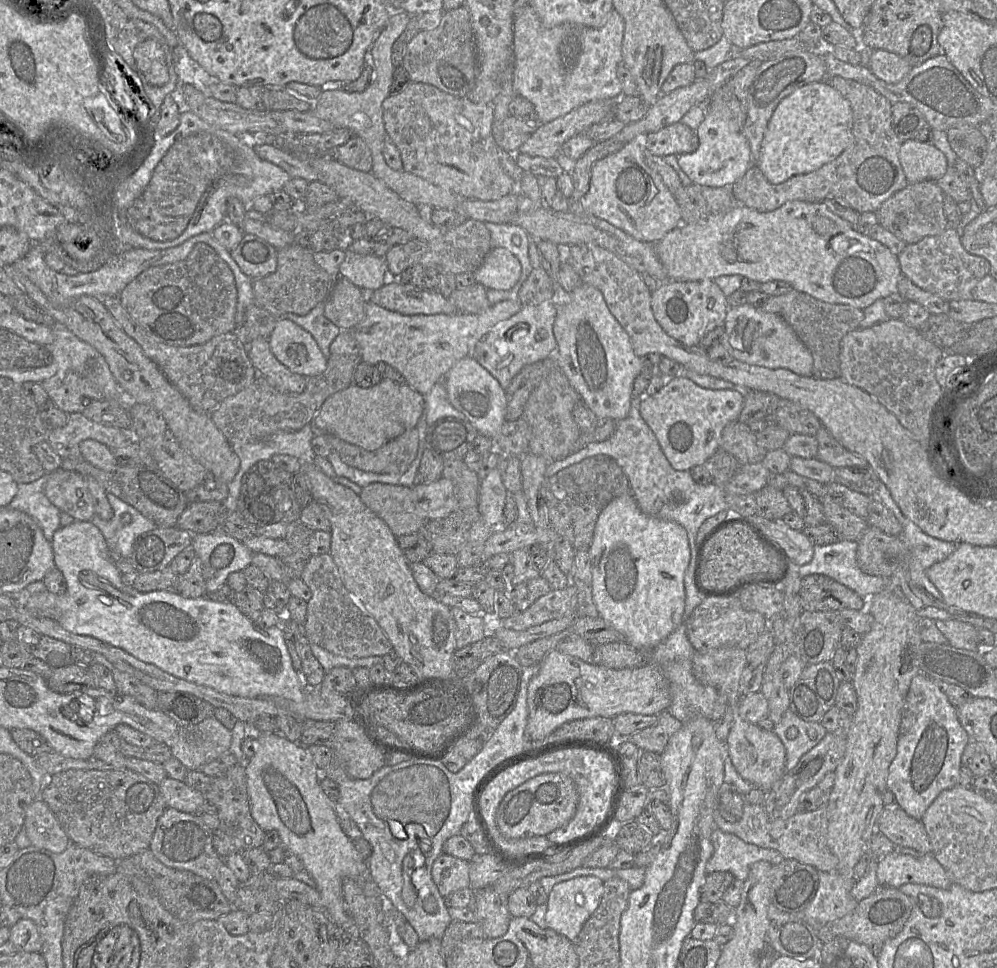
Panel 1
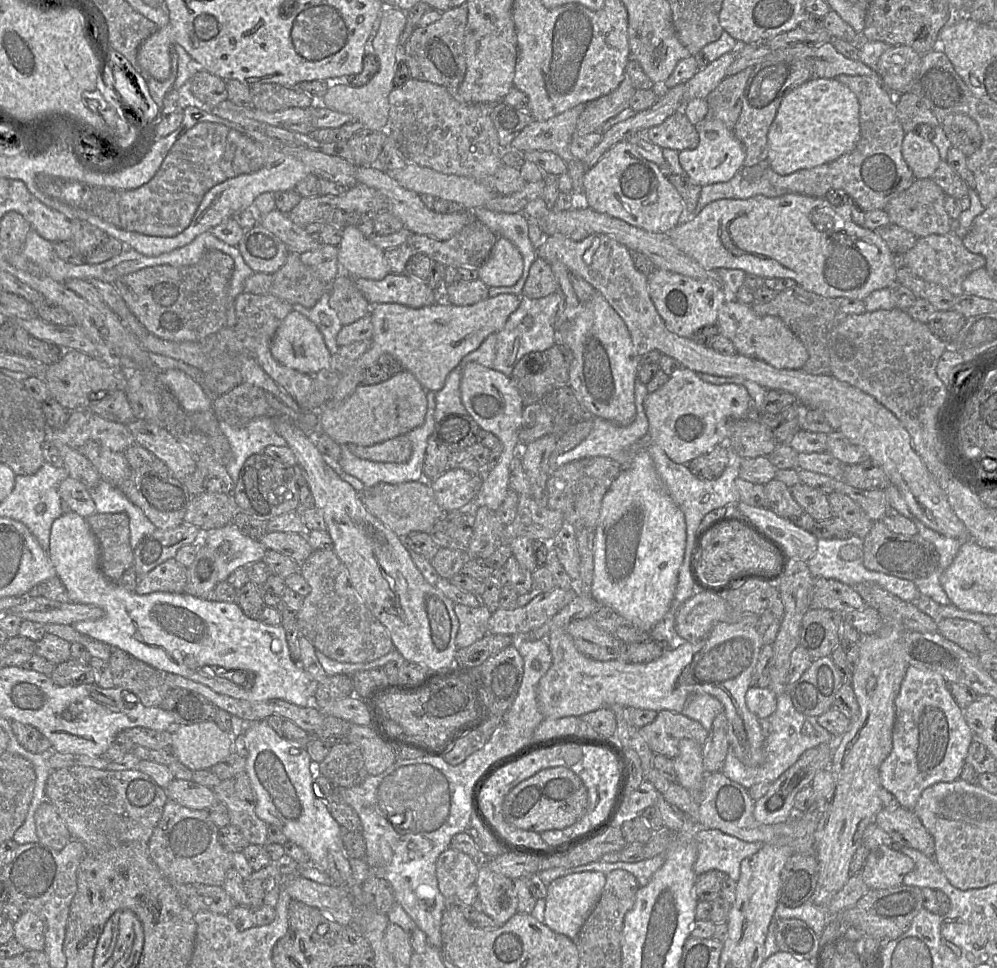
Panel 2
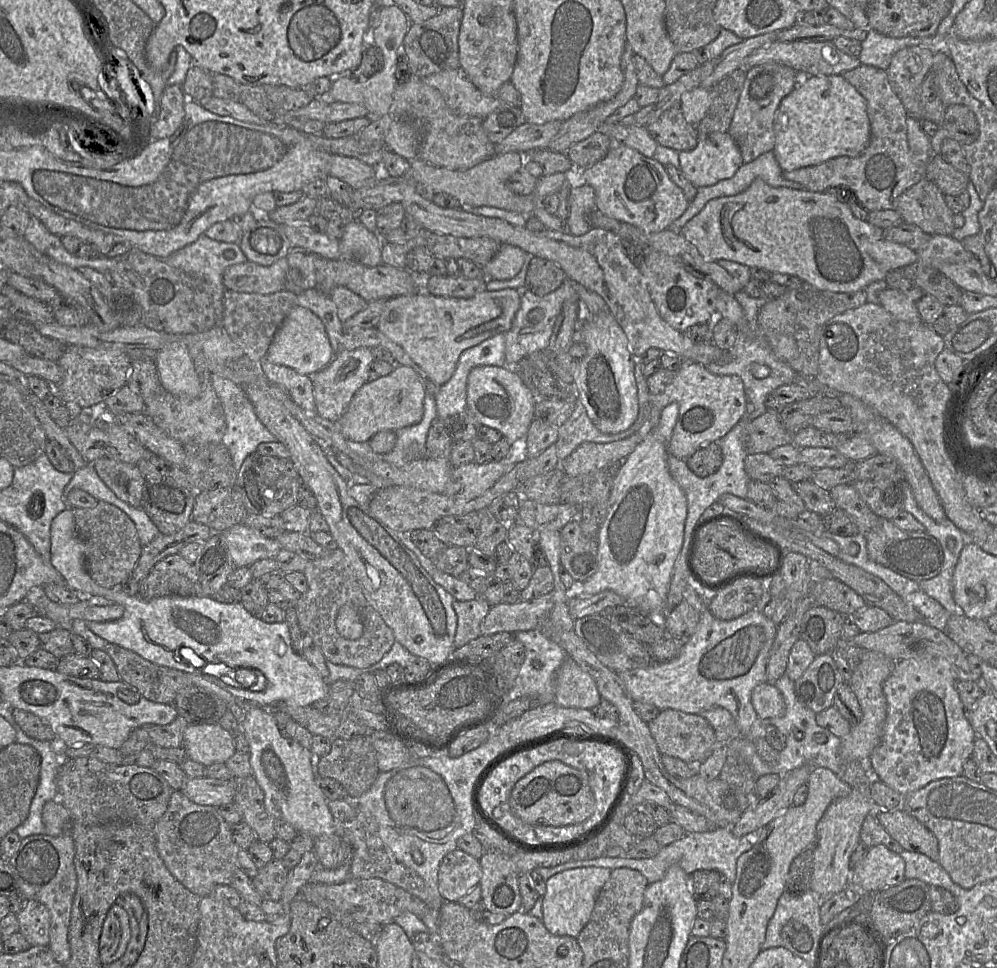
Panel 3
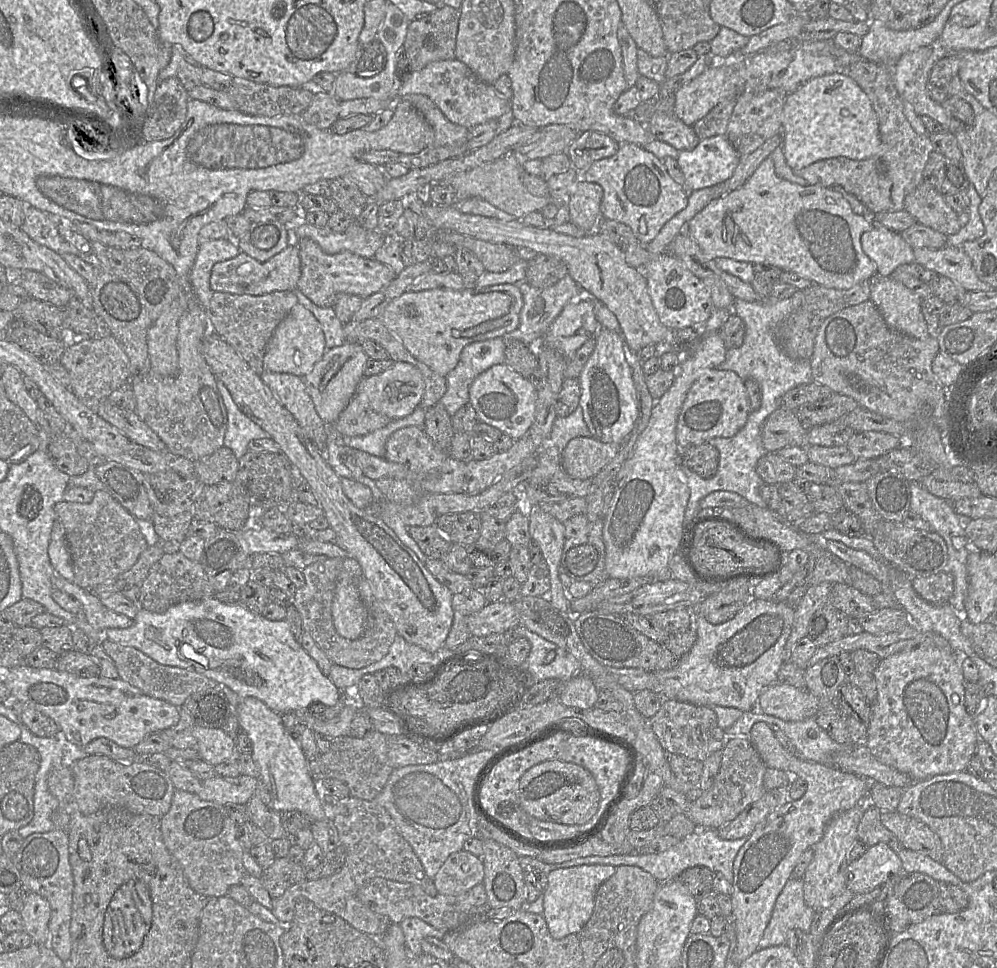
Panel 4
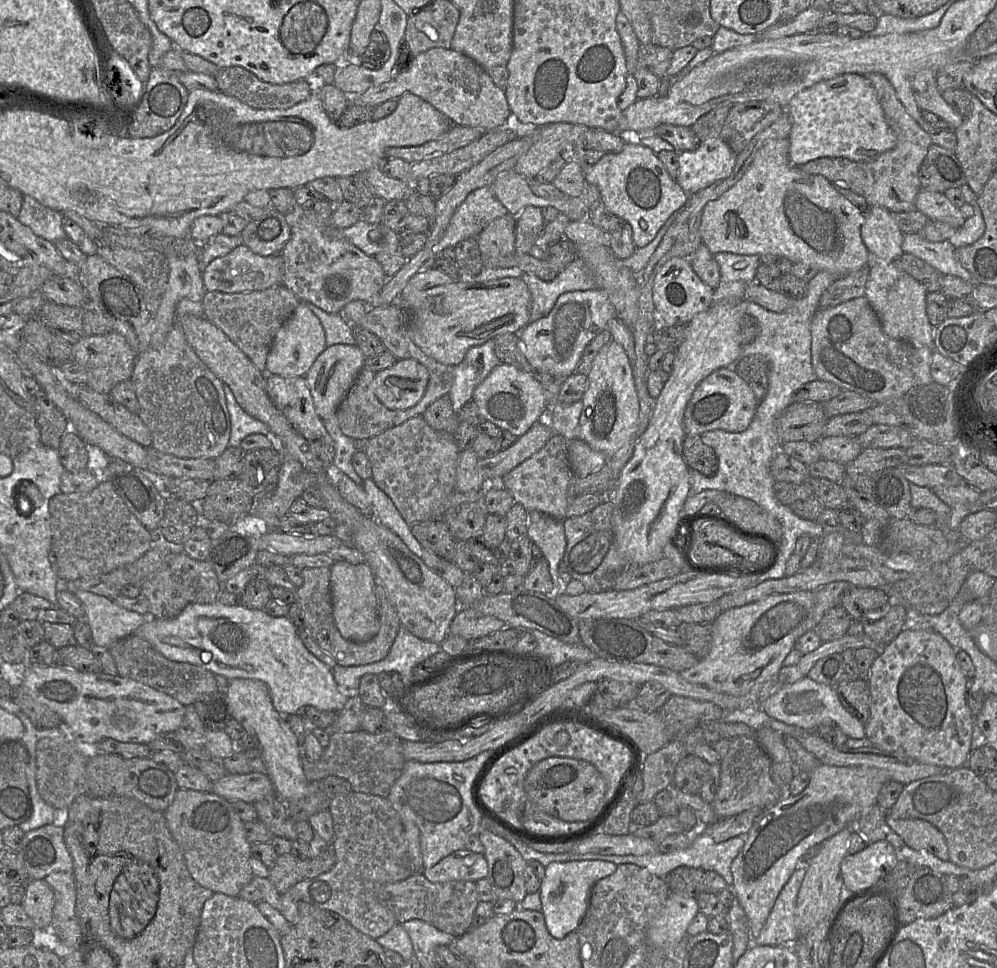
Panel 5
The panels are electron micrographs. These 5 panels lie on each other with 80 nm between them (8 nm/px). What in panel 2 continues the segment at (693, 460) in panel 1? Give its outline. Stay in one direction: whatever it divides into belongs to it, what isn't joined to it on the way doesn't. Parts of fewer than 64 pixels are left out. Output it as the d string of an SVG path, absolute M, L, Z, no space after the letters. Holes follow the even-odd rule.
M682 368L671 374L669 380L657 391L645 397L644 409L649 421L648 433L633 444L632 453L647 450L650 445L657 444L673 462L687 465L698 456L726 443L728 424L748 416L748 412L752 409L752 399L743 385L711 384L703 381L696 372Z

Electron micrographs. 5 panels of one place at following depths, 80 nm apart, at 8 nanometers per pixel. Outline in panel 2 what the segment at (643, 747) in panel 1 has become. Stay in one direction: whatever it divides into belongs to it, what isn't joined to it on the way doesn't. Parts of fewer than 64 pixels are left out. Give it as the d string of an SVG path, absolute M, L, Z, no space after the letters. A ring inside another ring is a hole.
M663 710L653 722L640 729L640 734L654 754L673 759L678 755L682 739L694 740L702 746L709 731L682 713Z

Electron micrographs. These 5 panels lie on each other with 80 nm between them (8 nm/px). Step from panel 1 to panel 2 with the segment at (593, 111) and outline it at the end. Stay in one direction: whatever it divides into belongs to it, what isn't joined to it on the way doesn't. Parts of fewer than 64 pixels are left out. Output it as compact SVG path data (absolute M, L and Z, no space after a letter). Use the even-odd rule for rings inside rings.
M581 104L546 121L532 121L529 125L520 131L520 133L511 142L510 148L508 148L519 150L520 152L549 151L561 157L566 163L567 173L572 179L573 194L577 198L577 203L579 201L582 202L583 176L587 169L585 168L582 161L576 159L570 153L569 147L571 139L575 135L578 118L584 107L585 104Z

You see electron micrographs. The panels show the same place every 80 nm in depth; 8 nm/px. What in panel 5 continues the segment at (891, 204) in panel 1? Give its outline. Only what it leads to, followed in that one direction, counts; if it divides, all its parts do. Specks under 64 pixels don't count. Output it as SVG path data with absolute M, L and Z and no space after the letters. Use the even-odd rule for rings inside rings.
M921 189L915 199L915 209L930 221L941 221L957 229L966 220L960 208L952 204L944 193Z

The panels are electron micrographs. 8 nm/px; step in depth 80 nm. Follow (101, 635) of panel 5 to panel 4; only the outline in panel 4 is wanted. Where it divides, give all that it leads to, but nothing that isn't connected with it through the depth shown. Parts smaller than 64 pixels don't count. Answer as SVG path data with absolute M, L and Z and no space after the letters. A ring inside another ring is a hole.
M58 574L52 577L52 584L54 588L75 597L82 604L82 616L98 632L108 628L127 628L133 623L126 615L106 608L90 589L82 588Z

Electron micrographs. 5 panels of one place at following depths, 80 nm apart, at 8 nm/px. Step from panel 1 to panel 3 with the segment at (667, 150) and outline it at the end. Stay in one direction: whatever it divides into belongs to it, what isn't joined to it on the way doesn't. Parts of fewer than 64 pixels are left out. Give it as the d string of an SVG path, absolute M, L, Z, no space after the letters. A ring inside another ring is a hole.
M679 105L666 110L647 130L658 144L679 152L691 151L698 144L698 130L685 120Z

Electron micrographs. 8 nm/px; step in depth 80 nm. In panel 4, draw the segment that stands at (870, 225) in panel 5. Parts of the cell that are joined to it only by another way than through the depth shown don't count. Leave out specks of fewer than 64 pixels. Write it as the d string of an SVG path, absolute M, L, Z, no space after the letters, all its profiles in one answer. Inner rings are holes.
M874 222L873 226L861 235L861 246L876 264L880 277L889 277L898 266L915 261L913 248L904 241L900 233Z

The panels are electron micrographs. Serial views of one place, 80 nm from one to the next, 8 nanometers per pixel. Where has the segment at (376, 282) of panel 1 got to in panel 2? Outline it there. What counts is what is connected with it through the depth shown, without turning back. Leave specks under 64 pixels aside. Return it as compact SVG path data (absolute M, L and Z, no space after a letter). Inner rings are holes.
M355 225L343 229L337 248L340 272L351 278L382 280L390 273L384 251L375 246Z

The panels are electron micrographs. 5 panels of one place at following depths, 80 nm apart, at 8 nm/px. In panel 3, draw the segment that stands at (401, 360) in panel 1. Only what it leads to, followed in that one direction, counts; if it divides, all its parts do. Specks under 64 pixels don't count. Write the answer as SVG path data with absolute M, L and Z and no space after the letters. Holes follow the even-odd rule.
M511 288L485 290L467 299L419 291L386 299L377 329L399 345L432 382L442 386L452 376L464 350L511 329L520 305L520 291ZM371 348L340 350L330 363L312 376L316 413L323 419L337 422L347 409L356 391L367 382L368 367L374 361Z

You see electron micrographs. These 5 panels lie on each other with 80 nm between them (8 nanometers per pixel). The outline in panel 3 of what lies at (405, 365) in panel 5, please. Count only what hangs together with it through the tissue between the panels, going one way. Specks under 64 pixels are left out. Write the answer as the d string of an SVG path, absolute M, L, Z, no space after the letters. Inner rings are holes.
M396 365L389 375L363 384L337 424L346 440L368 442L379 432L418 424L423 416L424 397L425 386L418 374L408 366Z

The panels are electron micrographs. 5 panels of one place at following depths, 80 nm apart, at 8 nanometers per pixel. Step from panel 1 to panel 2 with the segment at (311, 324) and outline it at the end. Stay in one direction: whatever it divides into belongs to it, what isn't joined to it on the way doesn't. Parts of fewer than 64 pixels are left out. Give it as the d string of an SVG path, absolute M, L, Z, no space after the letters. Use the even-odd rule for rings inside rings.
M329 292L324 293L312 308L306 308L299 304L294 304L293 309L306 316L313 322L321 332L324 342L331 355L338 350L336 336L342 328L342 324L336 312L329 305Z

